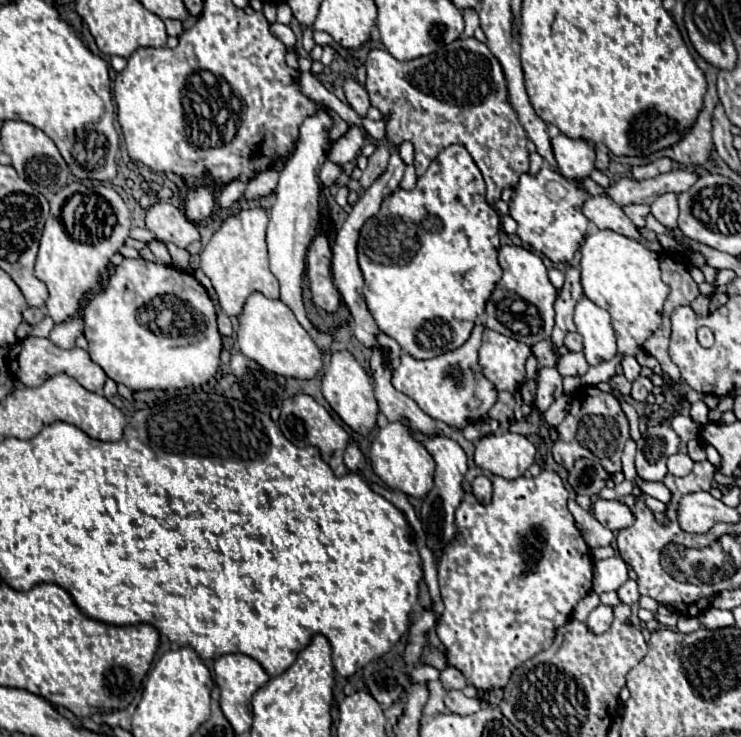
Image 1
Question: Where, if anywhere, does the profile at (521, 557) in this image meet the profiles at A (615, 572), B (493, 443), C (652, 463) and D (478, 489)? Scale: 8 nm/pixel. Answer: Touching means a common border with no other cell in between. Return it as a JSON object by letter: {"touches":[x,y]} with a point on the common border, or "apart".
{"A":{"touches":[592,575]},"B":{"touches":[507,478]},"C":"apart","D":{"touches":[491,494]}}

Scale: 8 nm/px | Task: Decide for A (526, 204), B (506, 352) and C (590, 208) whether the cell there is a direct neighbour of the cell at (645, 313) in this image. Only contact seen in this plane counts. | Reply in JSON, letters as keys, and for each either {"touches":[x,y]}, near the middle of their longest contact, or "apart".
{"A":{"touches":[582,242]},"B":"apart","C":{"touches":[618,233]}}

